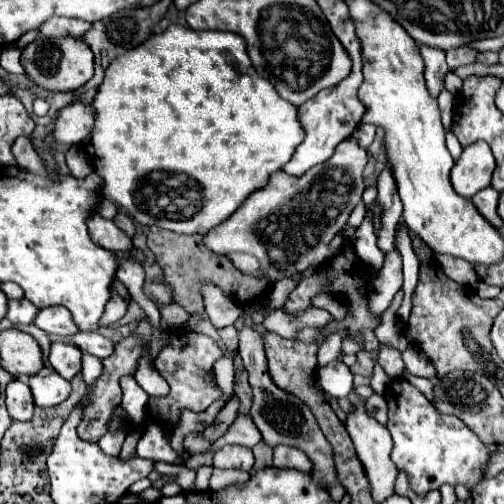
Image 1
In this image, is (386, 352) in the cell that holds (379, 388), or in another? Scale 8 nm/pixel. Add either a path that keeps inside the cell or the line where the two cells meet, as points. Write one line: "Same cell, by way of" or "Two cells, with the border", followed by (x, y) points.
Two cells, with the border (378, 361), (379, 365), (383, 367), (383, 371), (385, 371), (385, 373), (387, 373), (387, 375), (393, 380)

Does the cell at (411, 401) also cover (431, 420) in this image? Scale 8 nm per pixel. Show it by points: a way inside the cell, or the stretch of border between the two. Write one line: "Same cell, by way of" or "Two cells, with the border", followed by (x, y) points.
Same cell, by way of (420, 410), (431, 415)

